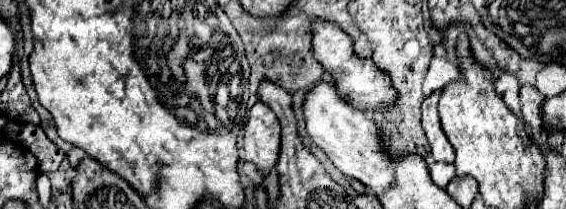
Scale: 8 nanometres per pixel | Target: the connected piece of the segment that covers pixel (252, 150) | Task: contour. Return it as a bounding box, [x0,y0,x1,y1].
[242,101,280,173]

